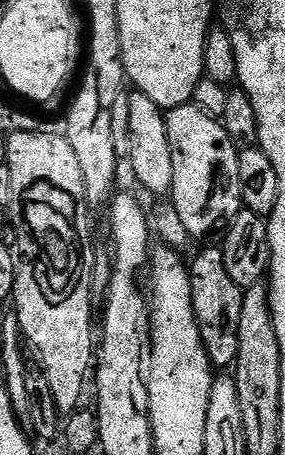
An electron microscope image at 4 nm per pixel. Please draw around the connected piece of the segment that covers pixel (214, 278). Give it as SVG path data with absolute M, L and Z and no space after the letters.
M221 248L200 250L194 258L189 258L188 268L192 283L194 318L210 364L218 371L229 370L238 359L240 311L244 304L242 298L244 290L236 283L232 283L232 278L224 267L224 255Z

